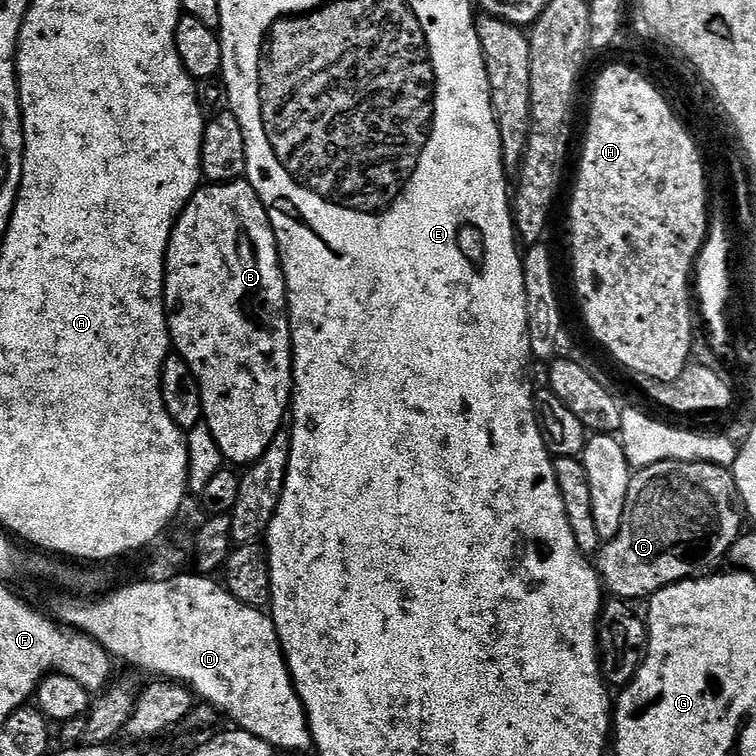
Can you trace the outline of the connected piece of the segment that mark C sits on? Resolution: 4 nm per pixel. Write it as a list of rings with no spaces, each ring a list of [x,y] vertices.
[[[698,460],[654,462],[633,471],[630,490],[626,494],[626,510],[622,514],[622,530],[601,547],[594,567],[600,573],[603,587],[613,597],[625,602],[643,601],[658,589],[695,577],[698,570],[711,569],[708,568],[711,564],[727,557],[742,535],[743,524],[746,524],[746,513],[736,479],[727,467]]]

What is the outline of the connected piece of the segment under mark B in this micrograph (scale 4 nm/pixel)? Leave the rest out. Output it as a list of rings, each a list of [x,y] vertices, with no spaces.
[[[247,179],[231,180],[228,184],[208,184],[197,188],[188,205],[184,207],[172,225],[172,236],[168,240],[168,255],[164,273],[164,307],[167,309],[168,330],[171,343],[178,351],[179,359],[187,364],[196,378],[196,386],[200,389],[200,406],[203,419],[208,420],[208,428],[212,431],[214,441],[221,457],[233,465],[251,465],[277,439],[280,423],[285,423],[286,413],[290,408],[290,393],[294,388],[292,378],[292,330],[290,317],[286,311],[286,289],[284,273],[280,263],[280,250],[276,247],[276,236],[272,232],[272,221],[268,219],[268,209],[258,198]]]

